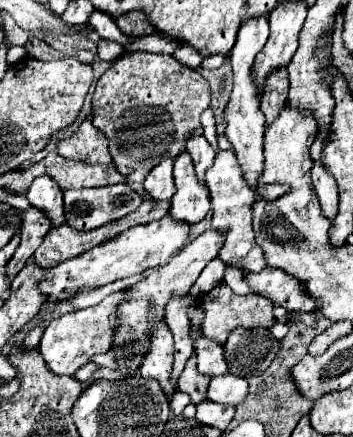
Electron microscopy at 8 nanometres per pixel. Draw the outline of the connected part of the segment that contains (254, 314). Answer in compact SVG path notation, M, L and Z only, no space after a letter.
M224 281L220 285L216 285L214 289L210 289L208 293L198 297L198 305L204 311L204 321L202 321L202 333L206 337L212 337L214 341L218 341L222 347L228 339L228 335L236 329L236 327L244 327L244 329L256 329L256 327L264 327L270 329L276 323L276 317L272 313L274 305L272 301L268 301L266 297L260 297L256 293L250 295L236 295Z

